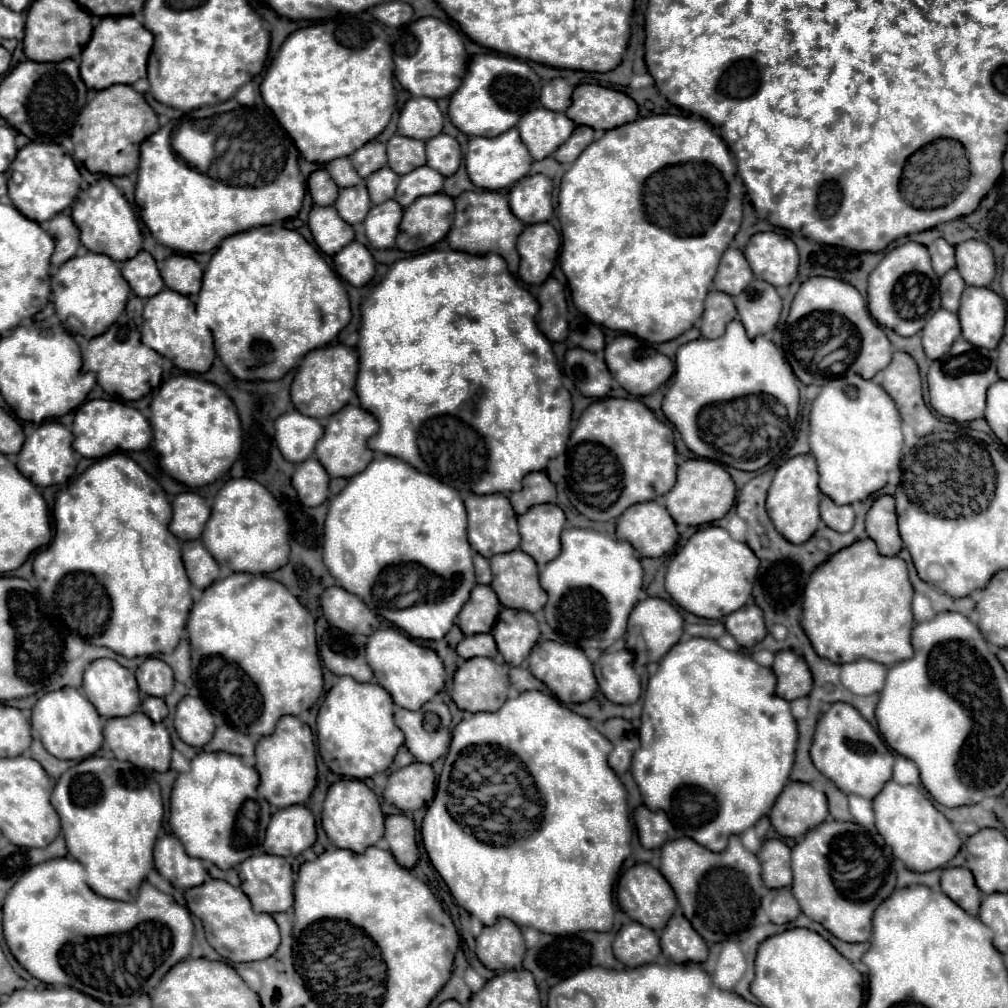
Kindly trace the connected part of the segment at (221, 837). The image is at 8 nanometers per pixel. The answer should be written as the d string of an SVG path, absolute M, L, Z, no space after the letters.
M203 751L195 755L191 759L191 769L179 773L173 783L169 803L169 825L173 835L179 837L179 841L185 845L185 851L191 857L211 861L219 869L233 869L247 857L261 853L265 829L271 817L271 805L257 793L257 785L259 785L259 773L255 771L255 767L245 765L239 755L231 755L225 751L217 753Z

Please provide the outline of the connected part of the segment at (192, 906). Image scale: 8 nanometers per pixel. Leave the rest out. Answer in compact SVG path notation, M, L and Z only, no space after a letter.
M209 879L199 887L187 889L185 901L187 901L187 909L203 921L205 937L209 945L223 959L229 959L235 963L267 959L277 951L281 943L279 927L273 921L273 917L269 913L255 913L249 897L245 897L245 893L239 887L233 887L227 881Z

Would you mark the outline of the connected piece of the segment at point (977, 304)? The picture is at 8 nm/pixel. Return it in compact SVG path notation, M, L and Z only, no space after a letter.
M965 287L959 307L963 337L983 349L995 349L1007 319L1005 301L993 289Z

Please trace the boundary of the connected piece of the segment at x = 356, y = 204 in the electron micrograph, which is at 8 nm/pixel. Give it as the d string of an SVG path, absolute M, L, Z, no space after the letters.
M361 181L361 185L341 189L339 197L335 201L335 209L341 213L343 221L349 221L351 225L361 223L371 209L371 201L369 201L369 193L365 189L365 183Z

